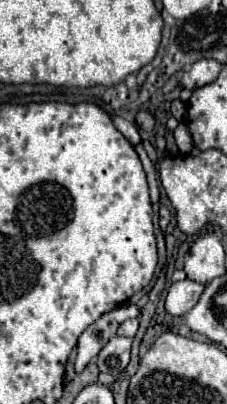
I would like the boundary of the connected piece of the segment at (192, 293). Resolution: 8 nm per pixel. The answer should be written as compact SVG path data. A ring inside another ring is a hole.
M193 280L173 282L165 298L165 310L171 316L185 316L197 304L203 288L203 284L197 284Z

